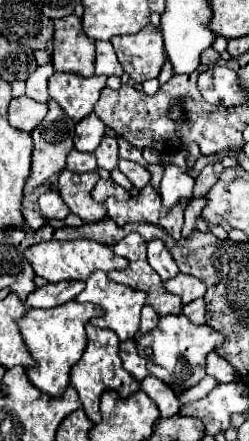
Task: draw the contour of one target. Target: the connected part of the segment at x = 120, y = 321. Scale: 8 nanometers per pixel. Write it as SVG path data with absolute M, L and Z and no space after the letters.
M105 272L91 274L85 284L87 284L85 290L75 300L77 302L91 302L91 304L97 304L97 306L103 308L103 316L91 318L91 324L113 330L119 336L119 340L135 338L135 334L139 330L139 314L141 314L141 308L145 304L145 294L135 290L135 288L129 288L129 286L123 286L123 284L109 280Z

